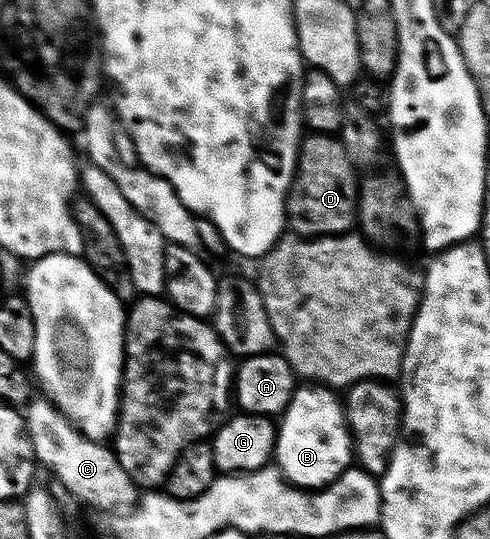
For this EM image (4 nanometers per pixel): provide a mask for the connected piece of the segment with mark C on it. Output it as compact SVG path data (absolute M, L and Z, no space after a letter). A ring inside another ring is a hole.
M34 398L26 406L24 420L36 460L49 467L73 496L97 511L127 509L138 502L138 488L115 458L114 450L84 436L49 400ZM39 421L51 421L51 425L43 425L43 429L39 429Z

